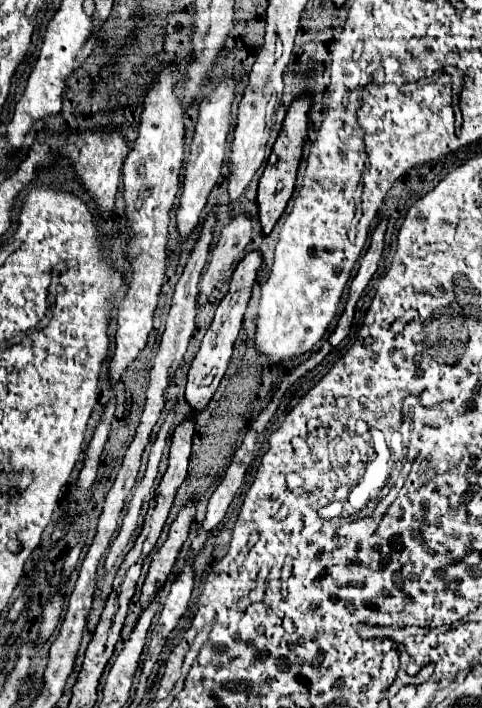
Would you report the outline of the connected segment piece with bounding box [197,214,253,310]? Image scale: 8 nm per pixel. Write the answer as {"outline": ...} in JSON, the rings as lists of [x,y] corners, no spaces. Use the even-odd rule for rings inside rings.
{"outline":[[[241,214],[231,224],[227,224],[221,230],[219,242],[211,250],[211,260],[207,264],[207,270],[203,272],[199,280],[199,298],[197,298],[197,310],[201,310],[205,304],[209,304],[209,298],[215,290],[215,286],[223,280],[223,276],[231,270],[231,266],[245,254],[247,244],[251,242],[251,220]]]}

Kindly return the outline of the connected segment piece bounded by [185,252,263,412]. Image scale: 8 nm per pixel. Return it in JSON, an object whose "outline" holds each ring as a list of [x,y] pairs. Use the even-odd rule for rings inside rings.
{"outline":[[[249,252],[235,268],[233,272],[233,280],[231,280],[231,288],[227,292],[227,296],[221,300],[215,318],[207,330],[207,334],[203,336],[201,348],[189,368],[189,376],[187,376],[187,392],[185,392],[185,400],[189,402],[193,412],[201,412],[205,410],[205,406],[209,404],[211,396],[215,394],[215,390],[219,388],[219,382],[227,370],[227,364],[231,360],[231,350],[233,350],[233,342],[241,330],[241,320],[243,320],[243,312],[247,308],[247,302],[251,298],[251,286],[255,284],[255,276],[257,270],[261,266],[261,254],[259,252]]]}

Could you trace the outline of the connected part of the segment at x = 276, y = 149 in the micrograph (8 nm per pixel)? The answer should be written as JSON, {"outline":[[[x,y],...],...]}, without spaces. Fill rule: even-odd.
{"outline":[[[301,96],[297,98],[283,122],[283,130],[273,146],[273,152],[267,160],[267,166],[263,170],[263,176],[259,180],[259,190],[257,190],[257,206],[259,206],[259,222],[261,222],[261,230],[263,234],[271,234],[273,226],[277,224],[277,220],[281,218],[281,214],[285,212],[285,206],[293,194],[293,186],[295,186],[295,176],[297,176],[297,168],[301,162],[301,150],[303,150],[303,140],[307,134],[307,110],[311,106],[309,96]]]}

